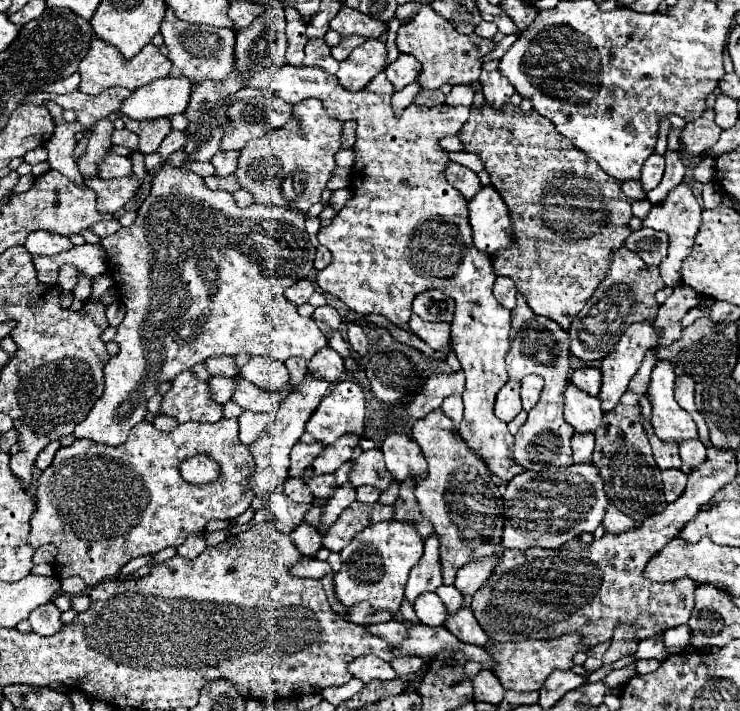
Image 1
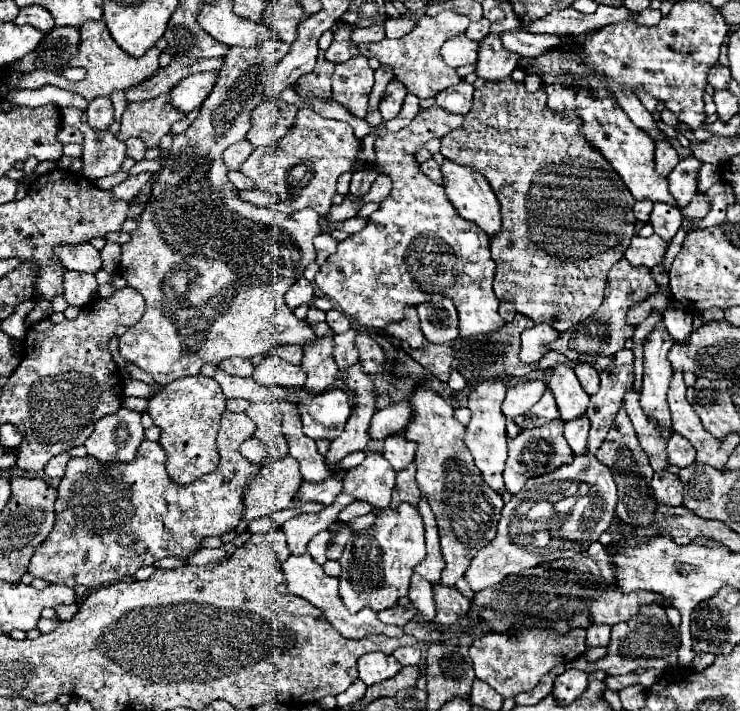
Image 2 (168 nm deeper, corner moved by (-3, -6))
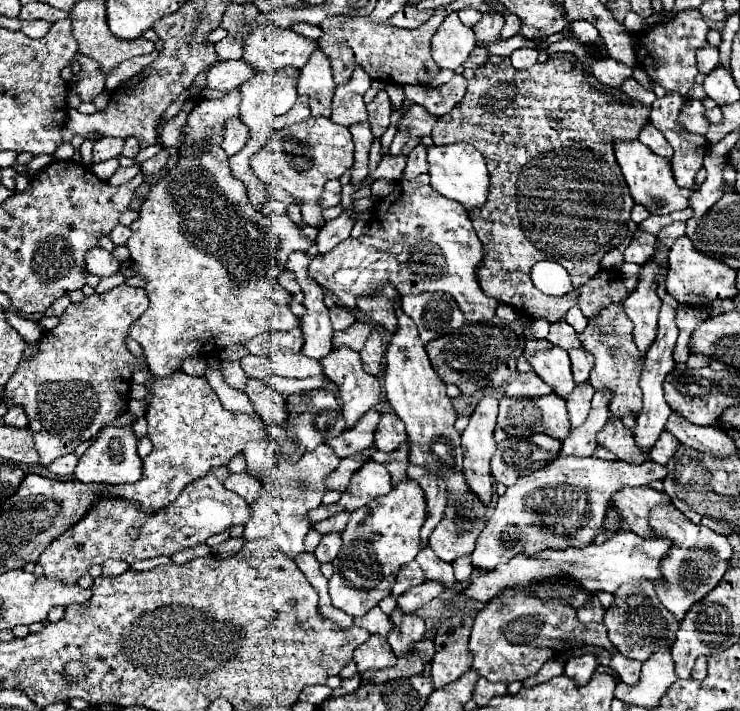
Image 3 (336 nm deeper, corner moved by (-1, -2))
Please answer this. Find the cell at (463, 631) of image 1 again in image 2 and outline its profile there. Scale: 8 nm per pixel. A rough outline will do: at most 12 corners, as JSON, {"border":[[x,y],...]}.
{"border":[[433,584],[441,626],[467,618],[471,600],[455,586]]}

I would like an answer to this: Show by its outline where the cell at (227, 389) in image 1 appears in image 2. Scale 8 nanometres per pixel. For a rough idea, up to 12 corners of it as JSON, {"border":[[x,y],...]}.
{"border":[[223,370],[213,378],[227,398],[273,402],[277,388],[263,388],[253,378],[237,378]]}

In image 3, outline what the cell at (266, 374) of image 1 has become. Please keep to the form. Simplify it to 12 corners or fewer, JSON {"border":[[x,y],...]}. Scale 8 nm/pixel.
{"border":[[303,352],[269,356],[275,376],[309,378],[323,366]]}

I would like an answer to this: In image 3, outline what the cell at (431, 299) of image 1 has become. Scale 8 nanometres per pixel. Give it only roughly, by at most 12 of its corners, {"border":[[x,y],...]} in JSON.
{"border":[[451,294],[401,298],[427,344],[463,326]]}

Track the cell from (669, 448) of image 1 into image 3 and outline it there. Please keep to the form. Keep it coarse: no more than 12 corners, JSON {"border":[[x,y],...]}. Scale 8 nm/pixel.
{"border":[[621,304],[587,320],[589,382],[609,412],[641,410],[643,354]]}

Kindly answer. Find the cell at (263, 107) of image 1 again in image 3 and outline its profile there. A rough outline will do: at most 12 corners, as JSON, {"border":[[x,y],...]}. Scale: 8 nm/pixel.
{"border":[[306,96],[276,118],[275,130],[307,120],[311,116]]}

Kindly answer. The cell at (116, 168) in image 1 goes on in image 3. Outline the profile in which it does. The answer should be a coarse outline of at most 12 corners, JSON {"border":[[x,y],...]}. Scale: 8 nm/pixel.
{"border":[[99,138],[93,146],[93,162],[117,158],[123,138]]}

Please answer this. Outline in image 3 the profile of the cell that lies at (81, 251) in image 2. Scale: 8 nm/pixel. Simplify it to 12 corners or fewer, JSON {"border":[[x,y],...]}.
{"border":[[103,248],[87,252],[87,268],[103,278],[117,274],[121,262]]}

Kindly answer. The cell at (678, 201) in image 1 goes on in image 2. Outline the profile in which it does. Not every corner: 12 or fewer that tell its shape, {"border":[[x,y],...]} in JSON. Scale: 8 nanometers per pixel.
{"border":[[679,160],[667,176],[669,192],[683,210],[697,192],[701,162]]}

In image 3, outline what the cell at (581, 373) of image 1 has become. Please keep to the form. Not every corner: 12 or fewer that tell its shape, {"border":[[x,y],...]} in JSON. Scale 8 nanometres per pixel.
{"border":[[583,348],[569,350],[571,370],[577,384],[587,382],[591,354]]}

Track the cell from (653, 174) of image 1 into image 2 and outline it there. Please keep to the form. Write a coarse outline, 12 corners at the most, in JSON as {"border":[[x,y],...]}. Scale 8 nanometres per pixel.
{"border":[[655,142],[655,170],[661,176],[679,162],[669,142]]}

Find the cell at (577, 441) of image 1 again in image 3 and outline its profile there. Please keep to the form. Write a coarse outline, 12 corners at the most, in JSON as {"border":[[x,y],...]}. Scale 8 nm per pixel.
{"border":[[589,382],[577,384],[567,398],[573,428],[587,420],[593,392]]}

